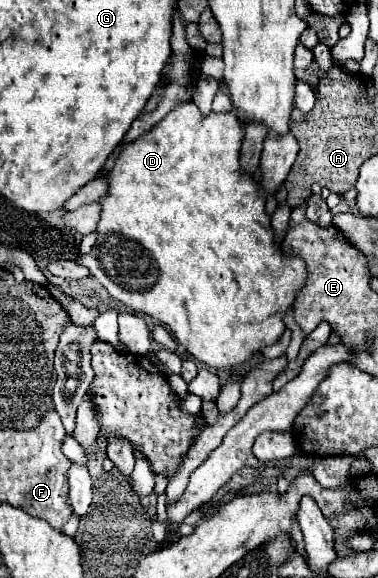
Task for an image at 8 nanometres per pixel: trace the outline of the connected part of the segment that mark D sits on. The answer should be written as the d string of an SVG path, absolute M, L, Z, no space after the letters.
M182 102L178 104L162 122L158 122L150 132L140 136L136 142L124 144L120 158L114 164L114 170L106 174L108 178L108 196L100 200L102 204L102 218L98 224L98 242L94 244L94 250L82 258L78 258L78 264L86 266L94 278L102 282L102 286L110 292L112 298L128 304L134 312L148 314L154 320L162 322L164 326L170 326L170 332L178 338L178 342L202 364L214 368L214 370L234 370L236 366L242 366L252 354L258 354L264 346L270 346L278 342L282 332L286 330L284 314L292 308L296 294L306 286L306 264L300 256L284 254L276 246L276 234L270 224L270 216L266 214L266 202L262 198L264 190L260 182L254 176L242 176L240 166L240 148L244 140L244 128L240 126L234 112L216 114L210 112L208 116L202 116L198 106L194 102Z

